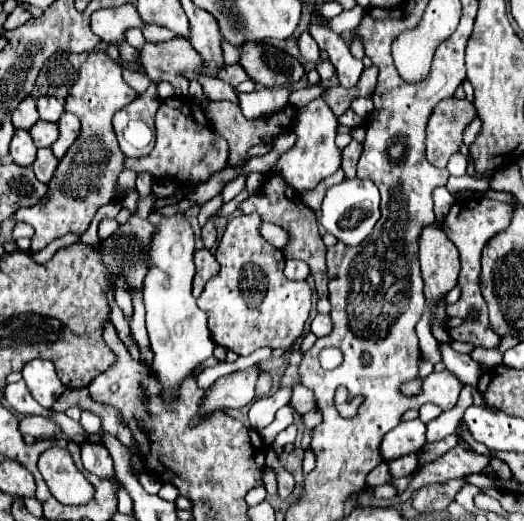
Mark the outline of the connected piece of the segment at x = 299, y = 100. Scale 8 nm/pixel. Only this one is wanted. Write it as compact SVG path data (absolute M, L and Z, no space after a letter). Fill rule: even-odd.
M317 84L317 86L307 86L307 88L303 88L303 90L295 90L295 92L291 92L291 96L289 96L289 104L293 104L295 108L303 108L303 106L309 104L311 100L319 98L321 92L323 92L323 86L321 86L321 84Z

